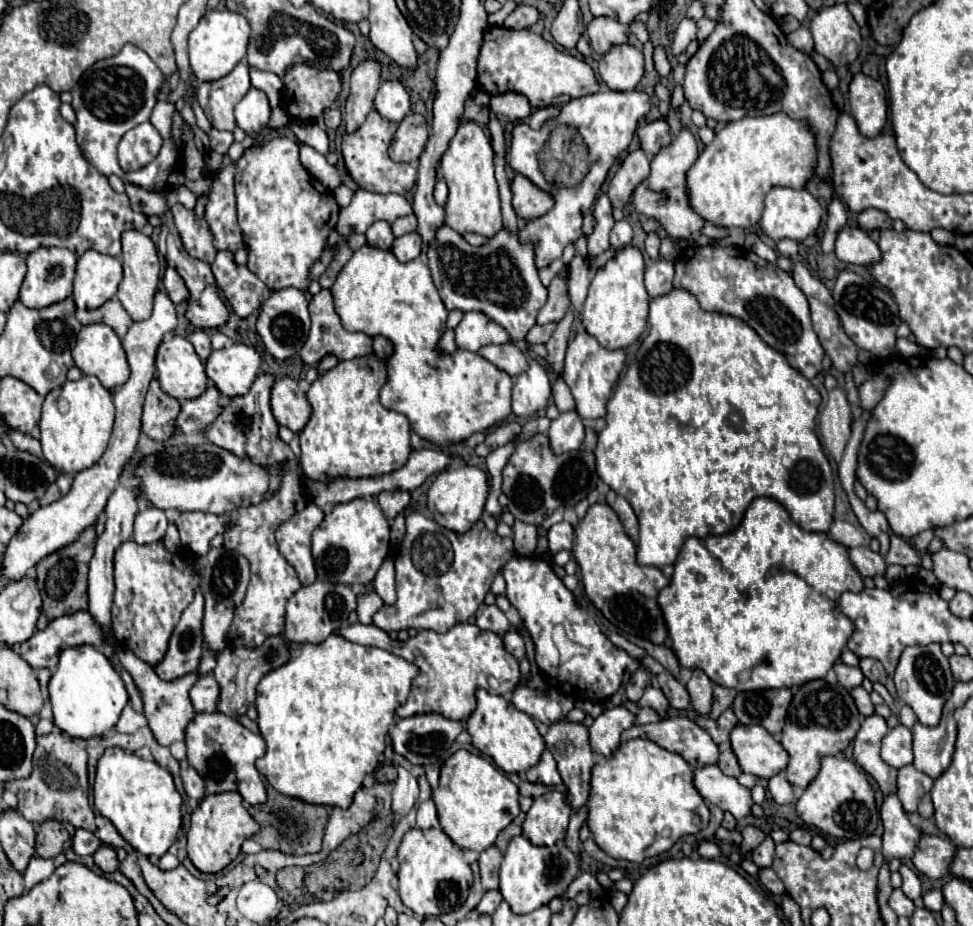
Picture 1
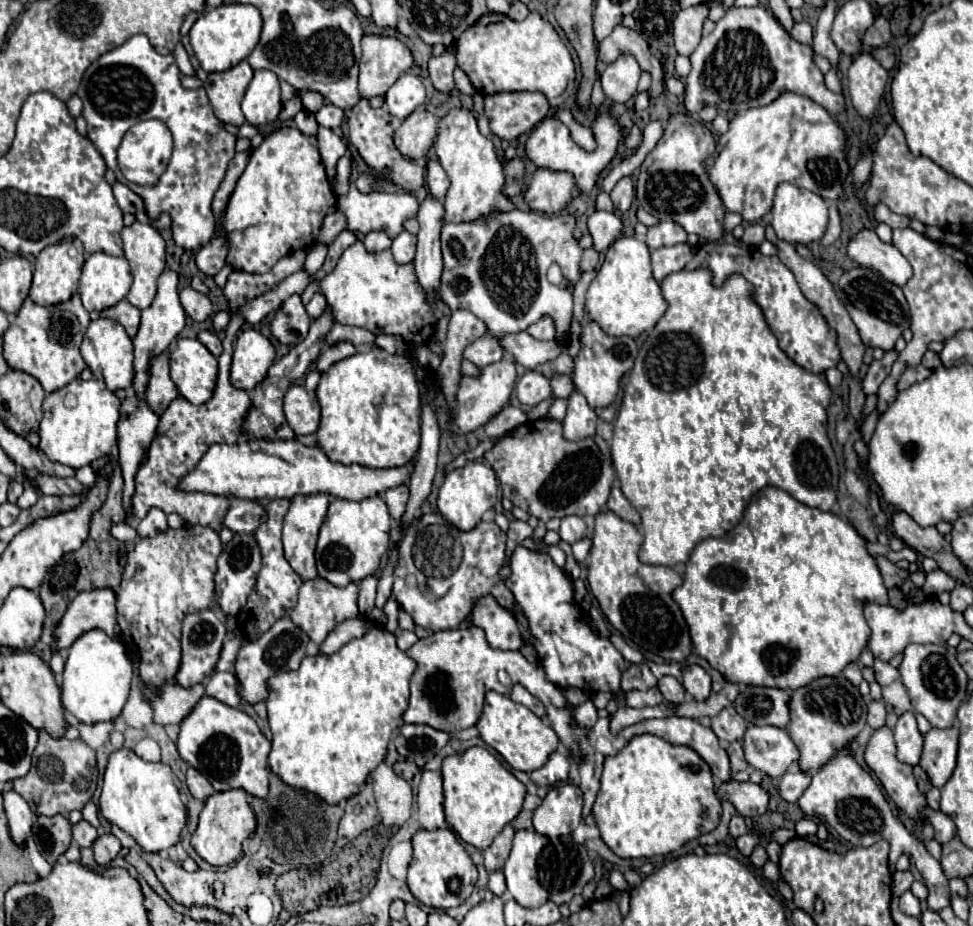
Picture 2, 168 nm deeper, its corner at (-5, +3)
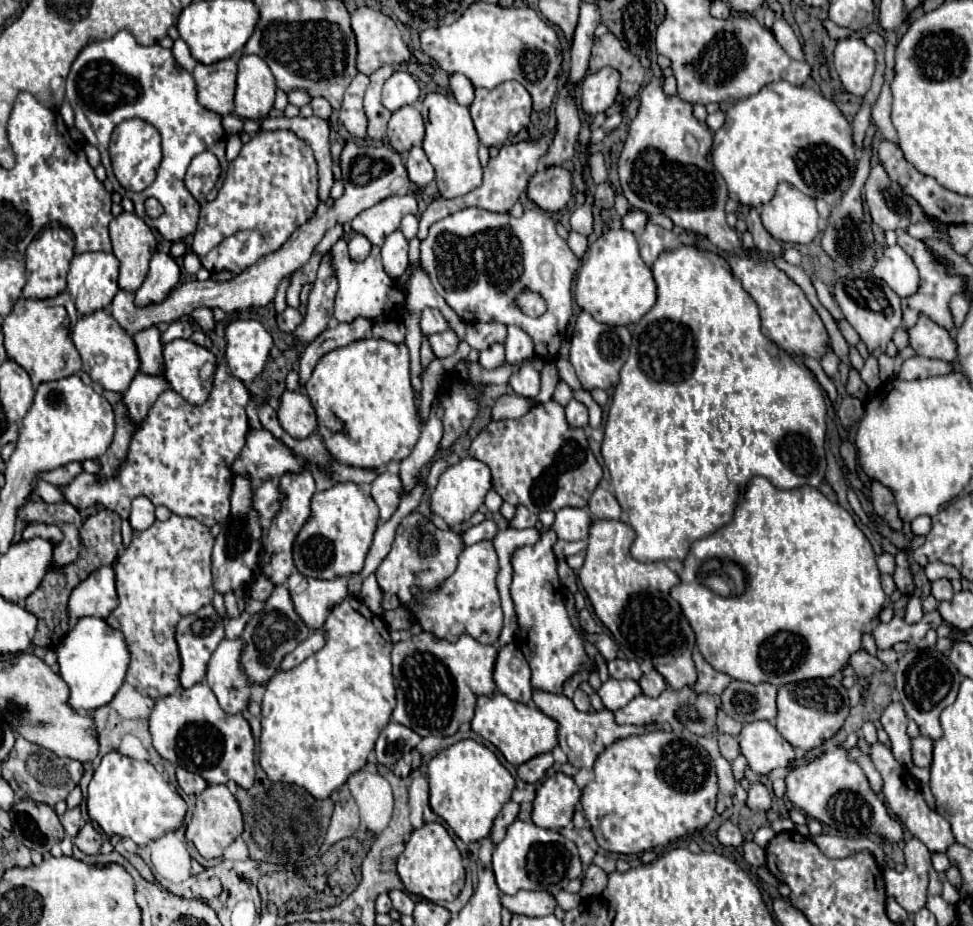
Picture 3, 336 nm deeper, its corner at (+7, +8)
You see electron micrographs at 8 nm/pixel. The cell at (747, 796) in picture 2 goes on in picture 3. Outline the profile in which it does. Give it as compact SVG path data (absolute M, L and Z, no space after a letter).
M754 783L748 789L748 799L746 805L750 807L750 811L768 811L770 809L770 793L762 783Z

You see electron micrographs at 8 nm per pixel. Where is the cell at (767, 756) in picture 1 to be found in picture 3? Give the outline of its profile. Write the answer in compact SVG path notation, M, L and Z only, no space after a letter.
M768 721L746 723L738 735L738 743L750 769L760 775L768 775L778 767L786 769L794 761L794 747Z

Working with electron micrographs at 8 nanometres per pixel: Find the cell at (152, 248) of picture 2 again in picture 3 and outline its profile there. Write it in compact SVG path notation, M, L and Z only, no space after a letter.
M120 213L110 223L112 253L120 261L120 289L136 293L148 273L148 263L156 251L150 227L134 213Z

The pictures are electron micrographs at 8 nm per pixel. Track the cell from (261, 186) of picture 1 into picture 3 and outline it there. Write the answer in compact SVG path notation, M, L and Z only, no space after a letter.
M260 131L258 135L254 135L254 137L242 147L240 155L228 165L228 179L226 179L224 185L220 187L218 197L216 197L214 201L210 201L210 203L208 203L208 201L202 201L202 211L200 211L200 219L198 219L198 229L196 229L196 235L194 235L194 241L192 241L192 247L190 247L190 249L200 257L202 265L204 265L208 271L214 273L214 271L226 269L226 271L238 275L238 273L242 273L246 267L254 265L262 255L280 249L280 247L284 245L284 241L292 235L292 231L298 227L296 217L312 217L312 213L316 211L316 207L318 207L318 173L316 173L316 159L314 159L314 153L312 153L310 145L308 145L304 139L300 139L294 131Z

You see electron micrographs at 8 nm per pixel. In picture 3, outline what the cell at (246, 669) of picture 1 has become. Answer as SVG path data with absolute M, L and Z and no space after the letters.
M278 585L266 601L266 609L262 609L258 615L252 615L248 621L244 633L242 633L242 655L240 655L240 665L248 677L248 685L260 685L268 683L274 673L278 671L282 659L296 649L298 643L302 643L310 635L310 629L296 617L296 611L292 609L290 593L286 587Z

